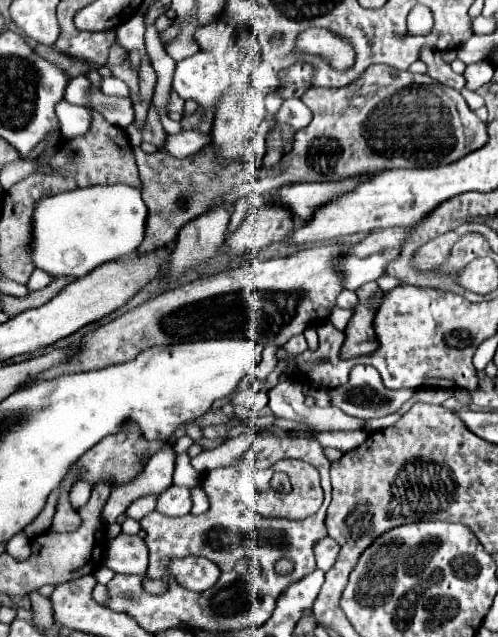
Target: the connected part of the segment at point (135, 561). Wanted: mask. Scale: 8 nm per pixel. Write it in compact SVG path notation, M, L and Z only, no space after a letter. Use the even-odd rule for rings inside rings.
M121 532L110 541L104 564L122 574L146 574L148 546L140 536Z

